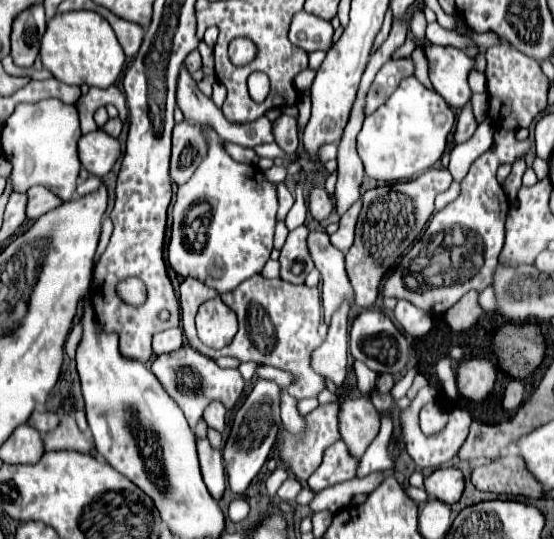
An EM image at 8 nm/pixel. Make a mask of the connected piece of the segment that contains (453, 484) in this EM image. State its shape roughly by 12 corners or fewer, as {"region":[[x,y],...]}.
{"region":[[441,467],[425,477],[429,497],[453,505],[465,483],[459,469]]}

